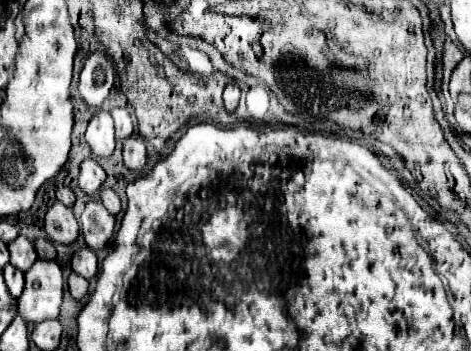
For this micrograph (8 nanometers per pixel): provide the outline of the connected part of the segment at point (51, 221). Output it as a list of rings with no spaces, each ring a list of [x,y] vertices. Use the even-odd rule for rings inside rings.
[[[55,201],[45,215],[45,233],[55,243],[73,245],[79,237],[79,225],[77,219],[73,217],[73,211]]]

